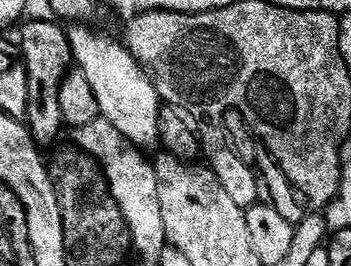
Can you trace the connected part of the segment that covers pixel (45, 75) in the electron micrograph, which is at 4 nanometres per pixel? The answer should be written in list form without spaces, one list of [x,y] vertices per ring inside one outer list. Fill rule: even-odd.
[[[35,19],[32,23],[24,22],[22,24],[23,39],[21,38],[23,60],[29,77],[29,103],[25,126],[32,141],[43,149],[46,149],[50,143],[57,142],[59,134],[65,131],[65,124],[61,117],[59,87],[63,84],[63,78],[67,76],[67,72],[73,67],[71,42],[67,31],[59,28],[58,22],[47,19]]]

